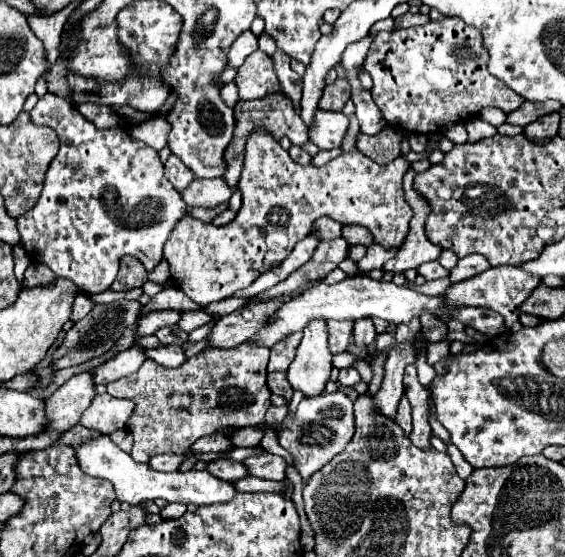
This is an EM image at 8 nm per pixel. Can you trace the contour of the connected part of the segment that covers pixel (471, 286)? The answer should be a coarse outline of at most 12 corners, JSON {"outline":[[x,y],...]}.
{"outline":[[497,266],[453,284],[451,306],[499,312],[509,332],[521,328],[521,304],[539,276]]}

